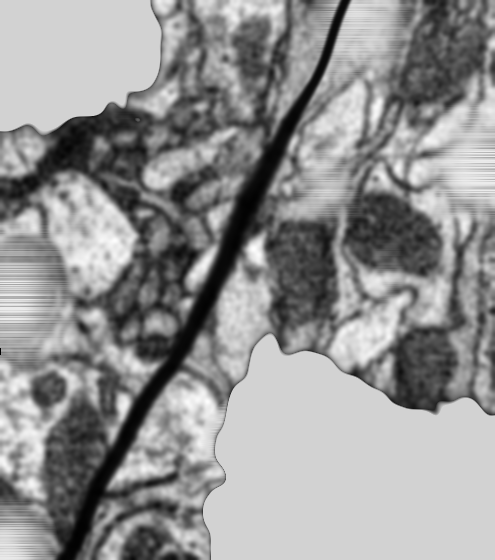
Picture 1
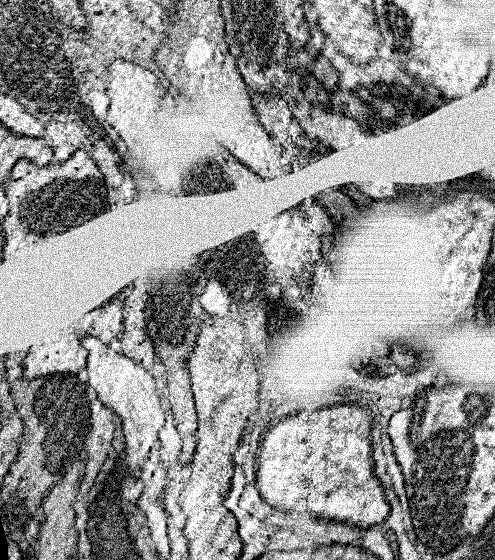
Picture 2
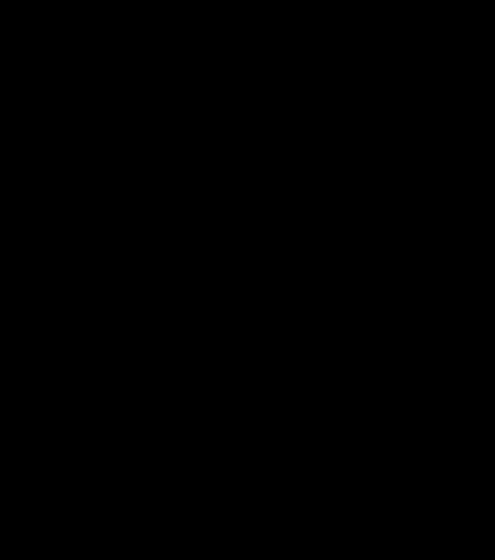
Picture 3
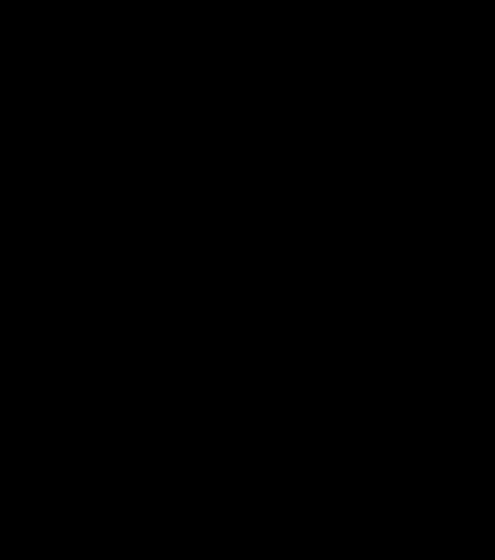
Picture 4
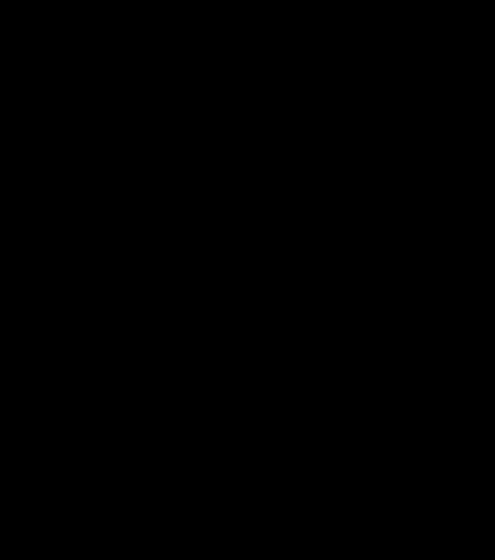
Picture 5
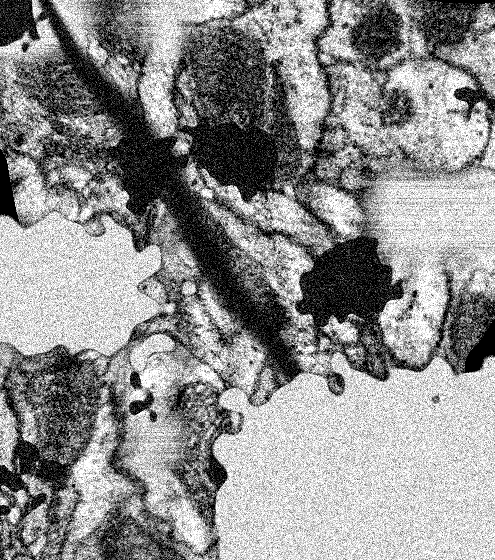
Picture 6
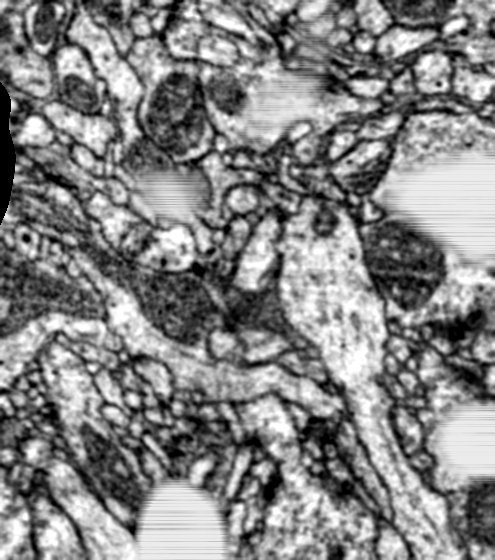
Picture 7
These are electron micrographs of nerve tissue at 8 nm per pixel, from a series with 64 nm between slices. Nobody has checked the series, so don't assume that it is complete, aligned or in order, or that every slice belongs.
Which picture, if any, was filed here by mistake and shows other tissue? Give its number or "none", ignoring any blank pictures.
7

